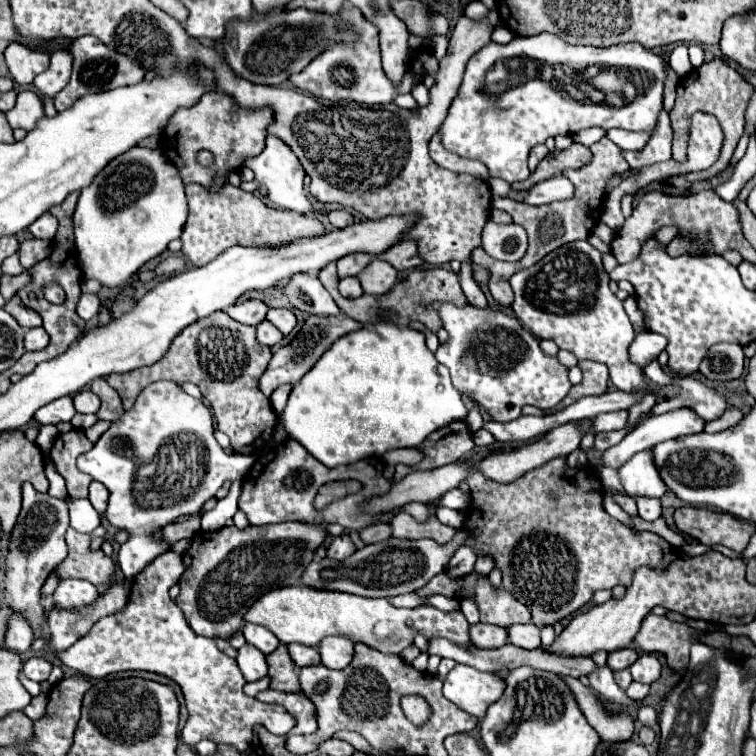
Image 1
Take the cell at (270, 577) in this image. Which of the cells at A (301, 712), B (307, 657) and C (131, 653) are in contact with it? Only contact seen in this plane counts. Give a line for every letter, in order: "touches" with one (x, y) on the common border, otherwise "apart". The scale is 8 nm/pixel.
A: apart
B: apart
C: touches (187, 622)

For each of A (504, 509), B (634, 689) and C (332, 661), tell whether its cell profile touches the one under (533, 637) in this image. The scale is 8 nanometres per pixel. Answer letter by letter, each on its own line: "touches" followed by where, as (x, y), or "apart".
A: touches (536, 625)
B: apart
C: apart

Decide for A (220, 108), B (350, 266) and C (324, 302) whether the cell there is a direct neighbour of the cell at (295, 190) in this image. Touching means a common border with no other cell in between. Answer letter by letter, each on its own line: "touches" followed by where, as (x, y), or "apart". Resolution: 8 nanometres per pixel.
A: touches (258, 153)
B: apart
C: apart

